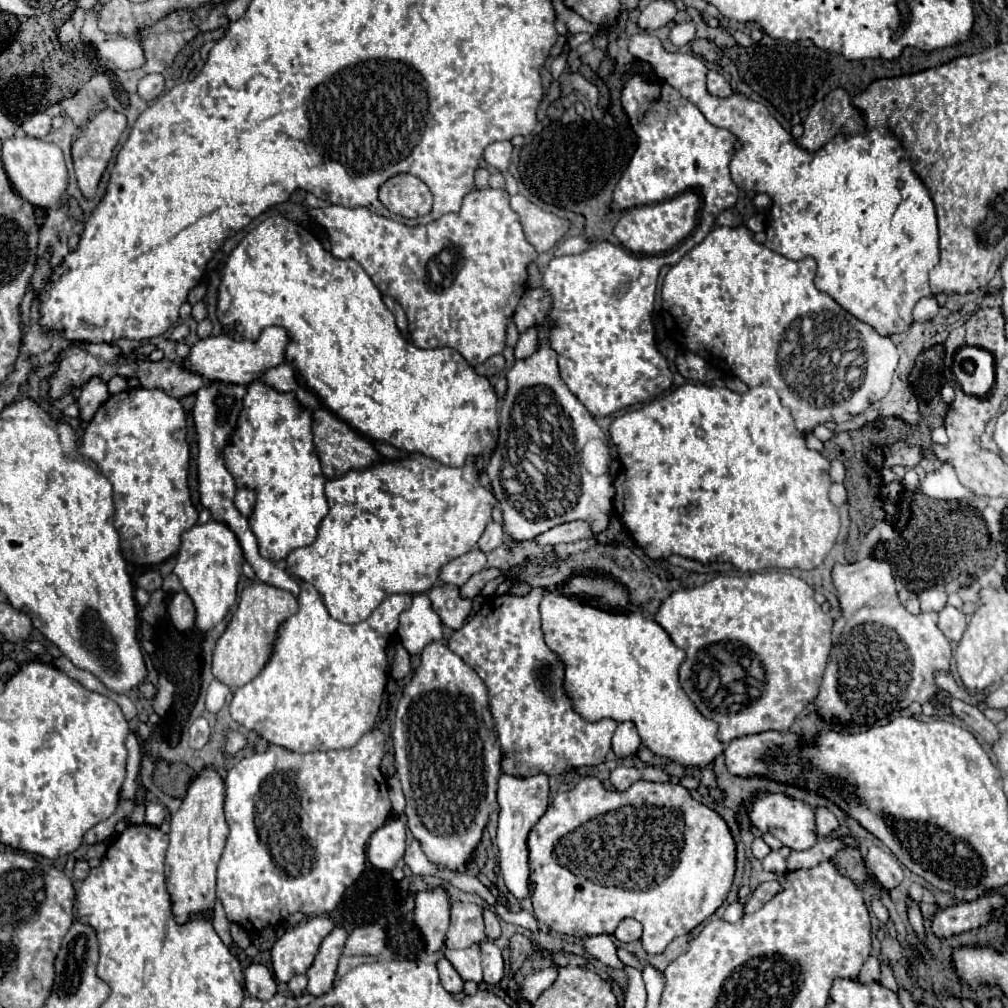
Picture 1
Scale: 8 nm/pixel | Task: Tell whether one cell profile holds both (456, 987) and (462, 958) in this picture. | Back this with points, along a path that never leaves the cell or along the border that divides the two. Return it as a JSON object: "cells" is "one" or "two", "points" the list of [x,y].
{"cells":"two","points":[[444,948],[444,956],[453,964],[453,967],[455,967],[457,973],[459,973],[459,975],[461,975],[461,977],[464,979],[464,982]]}

